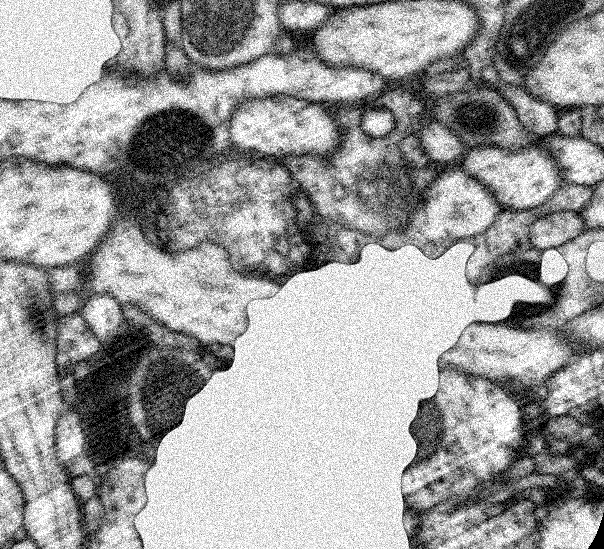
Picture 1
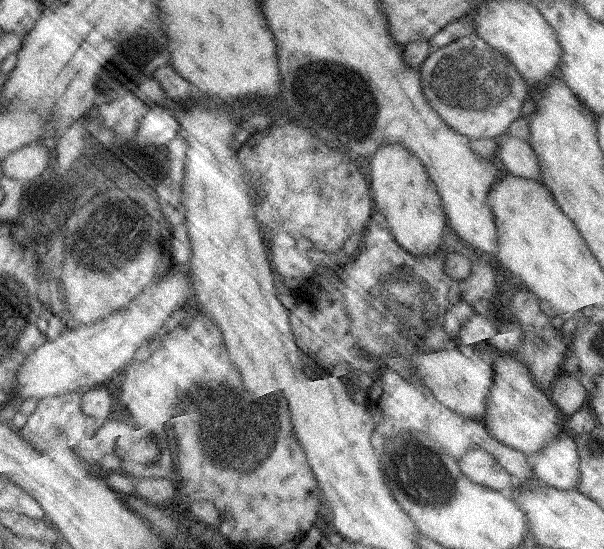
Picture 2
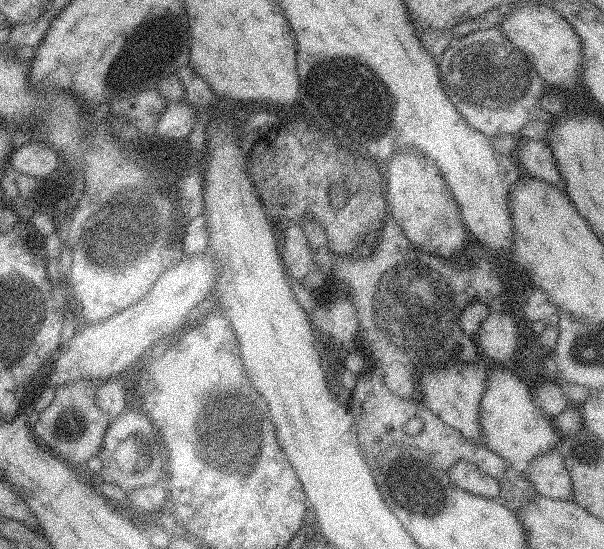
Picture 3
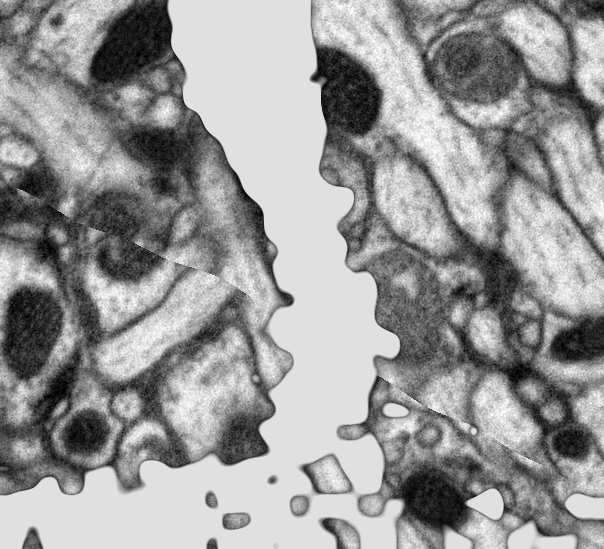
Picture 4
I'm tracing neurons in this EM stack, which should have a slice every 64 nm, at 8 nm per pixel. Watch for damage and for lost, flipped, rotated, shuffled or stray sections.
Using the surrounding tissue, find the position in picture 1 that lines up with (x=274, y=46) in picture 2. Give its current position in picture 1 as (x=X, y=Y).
(x=95, y=169)

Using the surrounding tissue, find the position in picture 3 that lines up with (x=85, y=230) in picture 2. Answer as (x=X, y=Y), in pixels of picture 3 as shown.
(x=99, y=226)

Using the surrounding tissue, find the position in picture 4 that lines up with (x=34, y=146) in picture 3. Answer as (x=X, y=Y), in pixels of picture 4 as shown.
(x=18, y=138)

